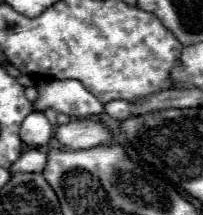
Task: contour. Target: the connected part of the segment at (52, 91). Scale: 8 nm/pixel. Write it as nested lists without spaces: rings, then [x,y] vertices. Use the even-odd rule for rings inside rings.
[[[78,80],[40,82],[34,110],[56,110],[74,118],[104,114],[104,106]]]

